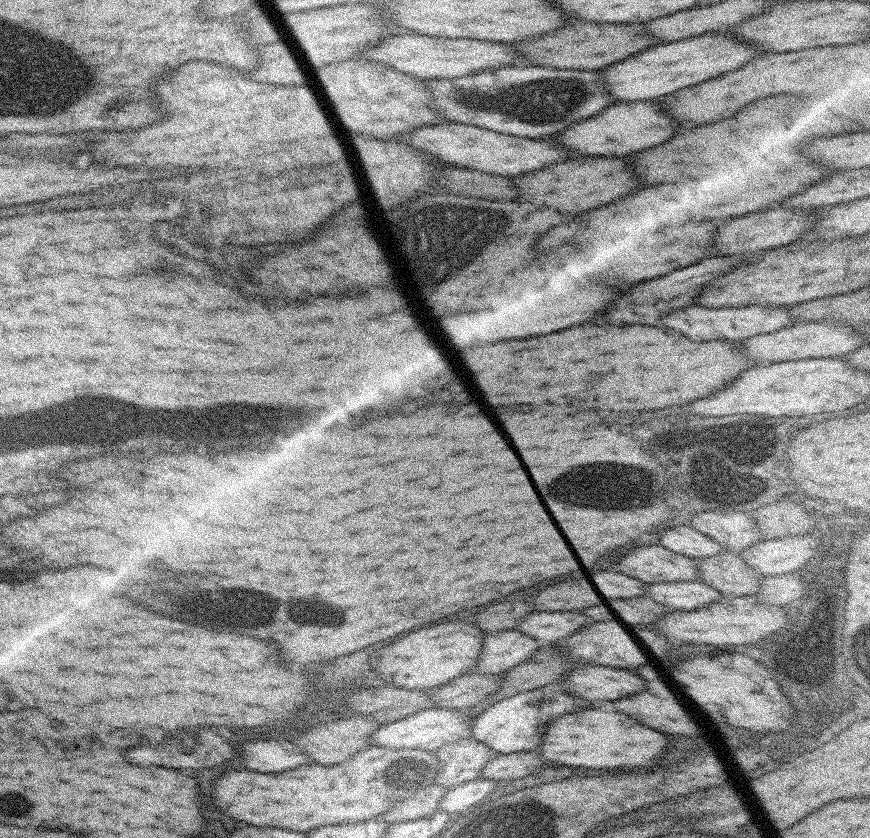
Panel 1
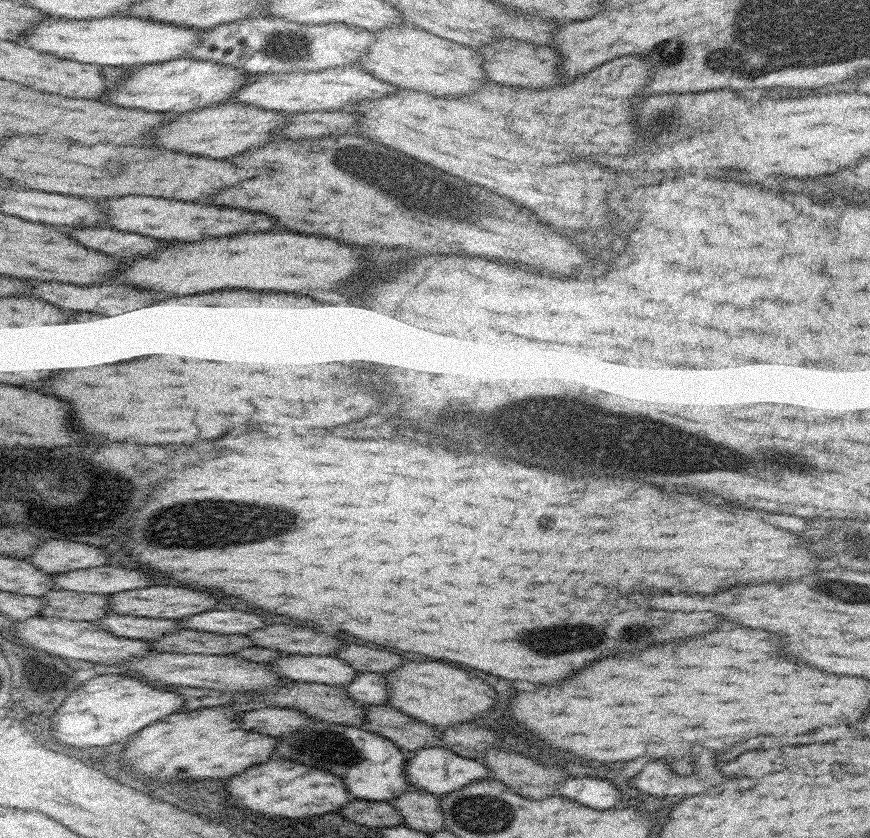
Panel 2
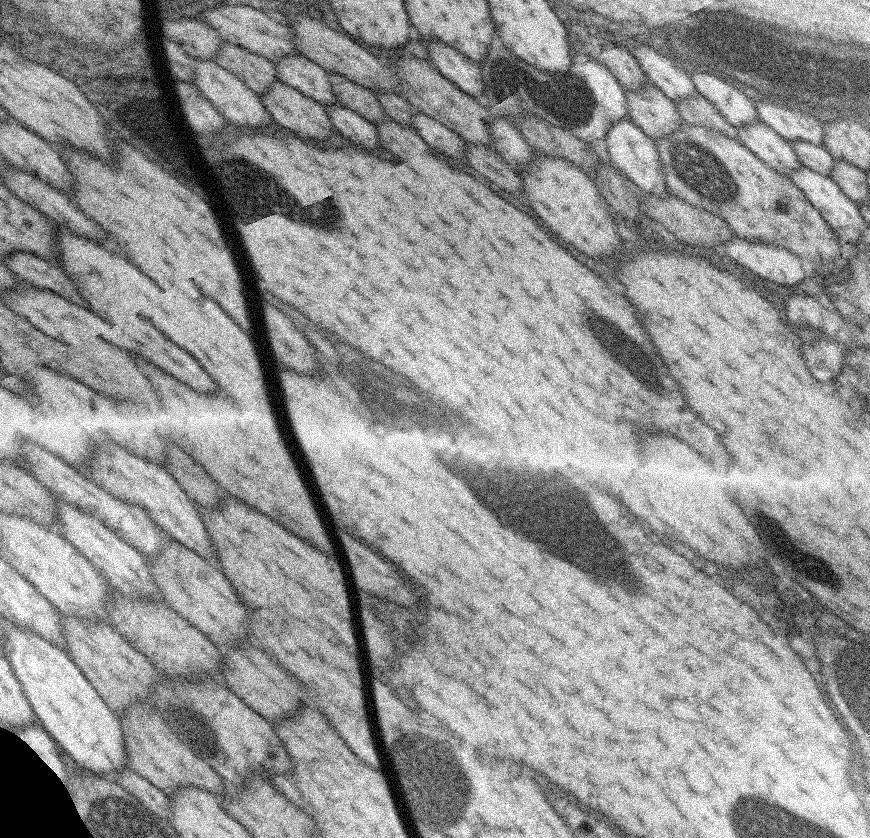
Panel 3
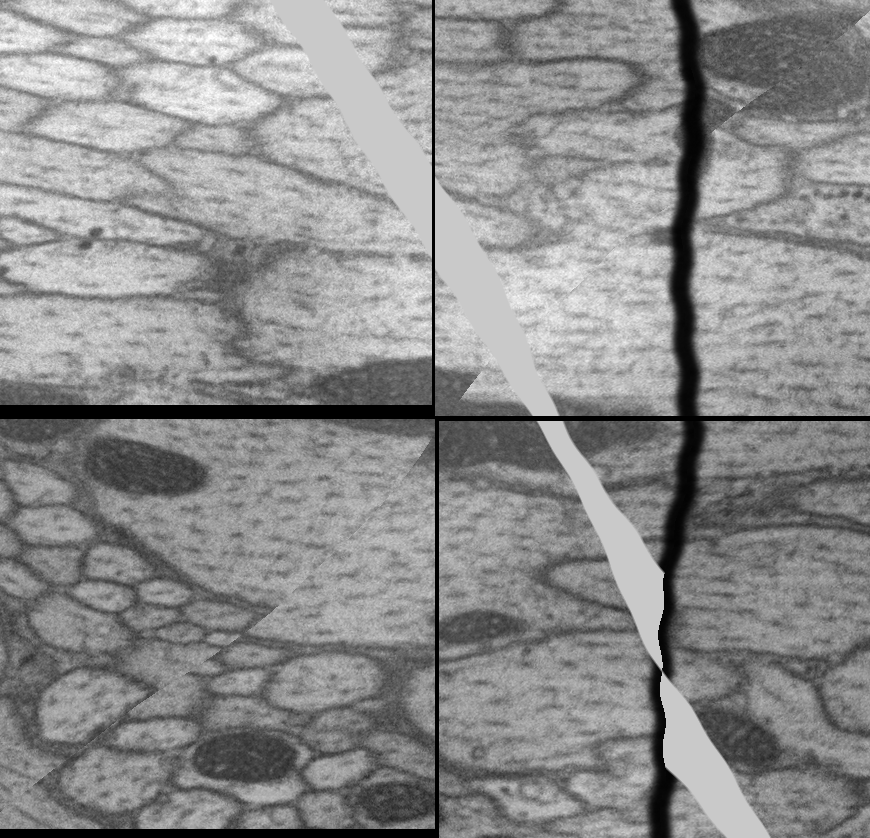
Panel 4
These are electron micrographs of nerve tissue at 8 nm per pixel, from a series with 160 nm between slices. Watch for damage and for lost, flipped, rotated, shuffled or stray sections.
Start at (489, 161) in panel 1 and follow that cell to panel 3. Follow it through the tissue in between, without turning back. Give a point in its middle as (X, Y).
(162, 497)

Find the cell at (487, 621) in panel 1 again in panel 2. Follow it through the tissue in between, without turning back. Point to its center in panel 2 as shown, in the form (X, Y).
(377, 661)

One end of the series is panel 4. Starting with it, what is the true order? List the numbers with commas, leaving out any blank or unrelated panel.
4, 3, 2, 1

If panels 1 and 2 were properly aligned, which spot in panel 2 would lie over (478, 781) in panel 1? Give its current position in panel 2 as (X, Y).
(424, 829)

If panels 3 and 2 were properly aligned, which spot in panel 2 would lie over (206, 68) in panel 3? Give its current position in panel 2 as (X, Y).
(22, 583)

